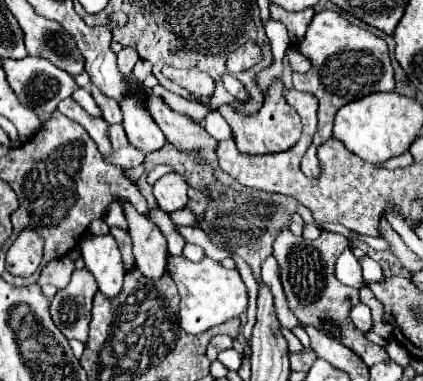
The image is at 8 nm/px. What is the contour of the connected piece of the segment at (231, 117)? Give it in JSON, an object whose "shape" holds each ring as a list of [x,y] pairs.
{"shape":[[[282,82],[272,84],[268,96],[264,98],[262,108],[256,114],[252,114],[250,118],[238,113],[234,108],[229,108],[227,105],[221,106],[218,109],[230,128],[232,128],[234,140],[240,146],[240,150],[244,150],[244,154],[284,152],[284,150],[290,150],[298,142],[298,138],[302,134],[302,124],[300,124],[300,118],[298,118],[296,110],[284,102],[282,90],[284,90]]]}

